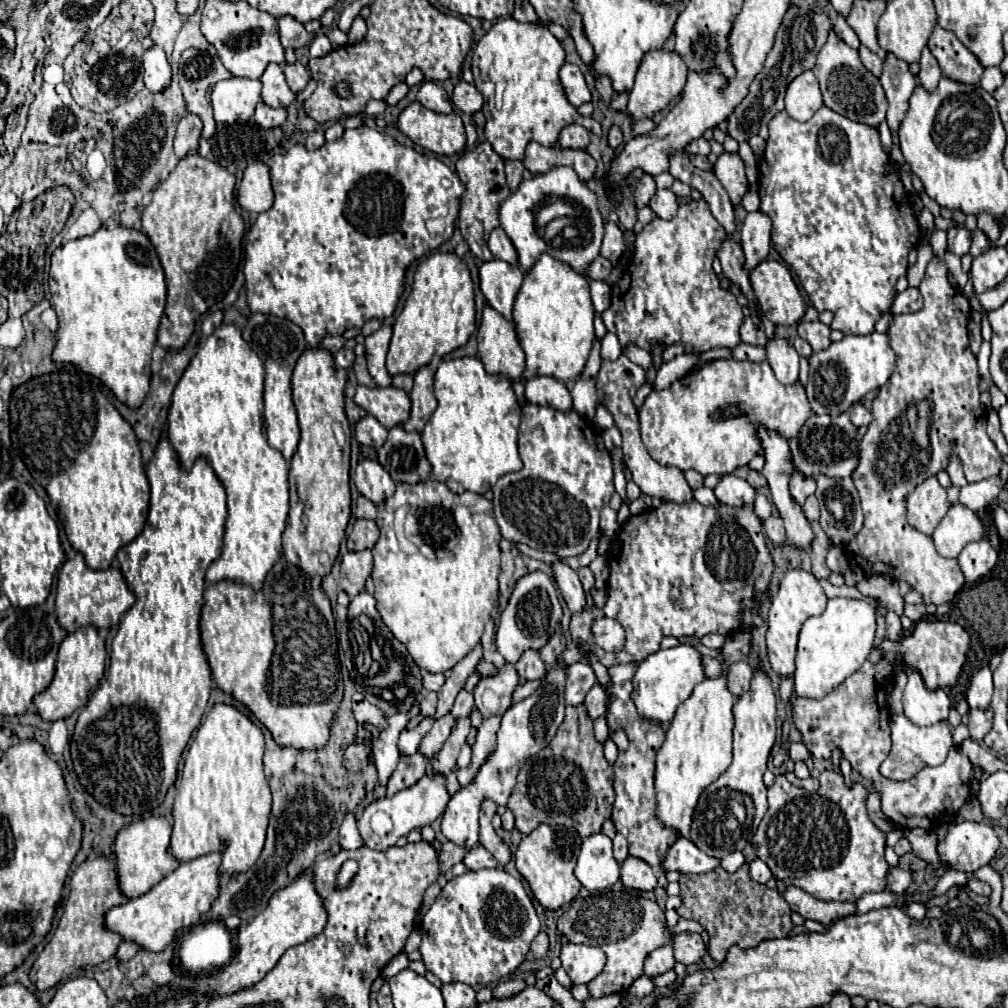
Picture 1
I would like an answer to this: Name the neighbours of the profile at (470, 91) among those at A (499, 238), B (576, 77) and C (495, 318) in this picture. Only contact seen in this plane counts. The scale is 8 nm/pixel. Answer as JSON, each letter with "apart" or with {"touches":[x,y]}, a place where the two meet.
{"A":"apart","B":"apart","C":"apart"}

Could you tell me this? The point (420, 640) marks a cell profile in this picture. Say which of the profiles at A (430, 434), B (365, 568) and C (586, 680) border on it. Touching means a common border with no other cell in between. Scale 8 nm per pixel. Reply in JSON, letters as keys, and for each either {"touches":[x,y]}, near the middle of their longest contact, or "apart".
{"A":{"touches":[452,490]},"B":{"touches":[373,562]},"C":"apart"}

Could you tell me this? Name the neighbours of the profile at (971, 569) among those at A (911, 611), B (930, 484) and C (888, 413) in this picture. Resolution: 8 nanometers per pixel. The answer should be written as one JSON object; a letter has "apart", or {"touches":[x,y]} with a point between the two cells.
{"A":"apart","B":"apart","C":{"touches":[961,571]}}

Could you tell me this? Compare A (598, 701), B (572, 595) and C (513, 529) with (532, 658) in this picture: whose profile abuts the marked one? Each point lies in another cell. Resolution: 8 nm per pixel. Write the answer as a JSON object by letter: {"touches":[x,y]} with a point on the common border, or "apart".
{"A":"apart","B":"apart","C":"apart"}

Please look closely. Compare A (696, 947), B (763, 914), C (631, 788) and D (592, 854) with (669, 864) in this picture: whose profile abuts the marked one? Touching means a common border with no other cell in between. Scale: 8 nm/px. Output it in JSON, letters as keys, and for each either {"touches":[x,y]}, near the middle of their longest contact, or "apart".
{"A":"apart","B":{"touches":[700,873]},"C":{"touches":[666,852]},"D":"apart"}

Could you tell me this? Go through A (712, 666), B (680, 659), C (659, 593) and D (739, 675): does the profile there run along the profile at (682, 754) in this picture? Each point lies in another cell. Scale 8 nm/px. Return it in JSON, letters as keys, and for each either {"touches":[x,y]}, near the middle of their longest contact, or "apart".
{"A":{"touches":[719,675]},"B":{"touches":[684,701]},"C":{"touches":[739,630]},"D":{"touches":[727,679]}}

